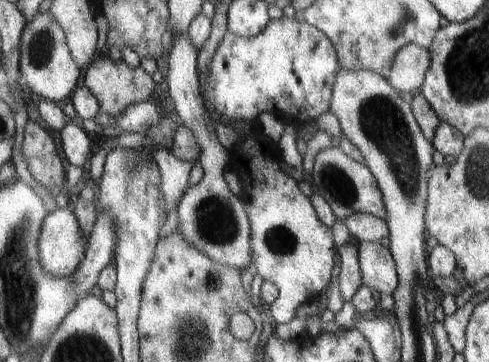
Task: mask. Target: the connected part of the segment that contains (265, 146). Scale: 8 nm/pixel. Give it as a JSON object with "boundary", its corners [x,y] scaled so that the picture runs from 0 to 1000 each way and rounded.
{"boundary":[[[485,334],[468,348],[481,370],[483,395],[472,412],[468,459],[491,492],[495,525],[491,550],[503,566],[503,583],[515,622],[513,688],[526,754],[540,776],[566,787],[573,815],[558,843],[548,845],[564,895],[591,892],[603,878],[611,843],[648,823],[677,782],[685,732],[693,732],[691,688],[681,666],[681,638],[652,610],[634,544],[624,544],[609,503],[575,467],[579,448],[571,406],[542,373],[526,334]]]}

